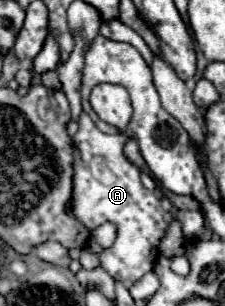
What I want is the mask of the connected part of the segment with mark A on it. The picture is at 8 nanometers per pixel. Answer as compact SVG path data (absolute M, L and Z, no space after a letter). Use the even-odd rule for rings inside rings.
M83 112L79 118L79 130L73 136L75 148L79 156L73 163L73 192L69 200L69 214L77 218L83 226L93 230L103 222L117 224L117 240L111 248L99 254L101 268L105 268L117 282L125 288L131 288L137 280L141 280L149 270L153 270L157 260L157 246L165 236L165 230L173 216L161 208L159 198L143 188L139 180L139 170L123 156L125 142L119 142L115 150L111 150L111 134L103 134L97 130L93 120ZM107 142L107 154L99 150Z

